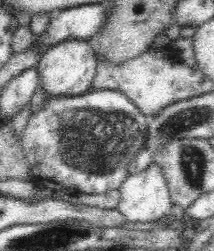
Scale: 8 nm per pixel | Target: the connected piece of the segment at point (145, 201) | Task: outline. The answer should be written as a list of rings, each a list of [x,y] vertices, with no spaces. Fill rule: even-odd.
[[[152,162],[148,167],[135,174],[128,174],[117,187],[121,201],[119,211],[129,222],[161,222],[171,217],[170,209],[173,204],[170,199],[168,180],[164,176],[164,168],[158,162]]]

